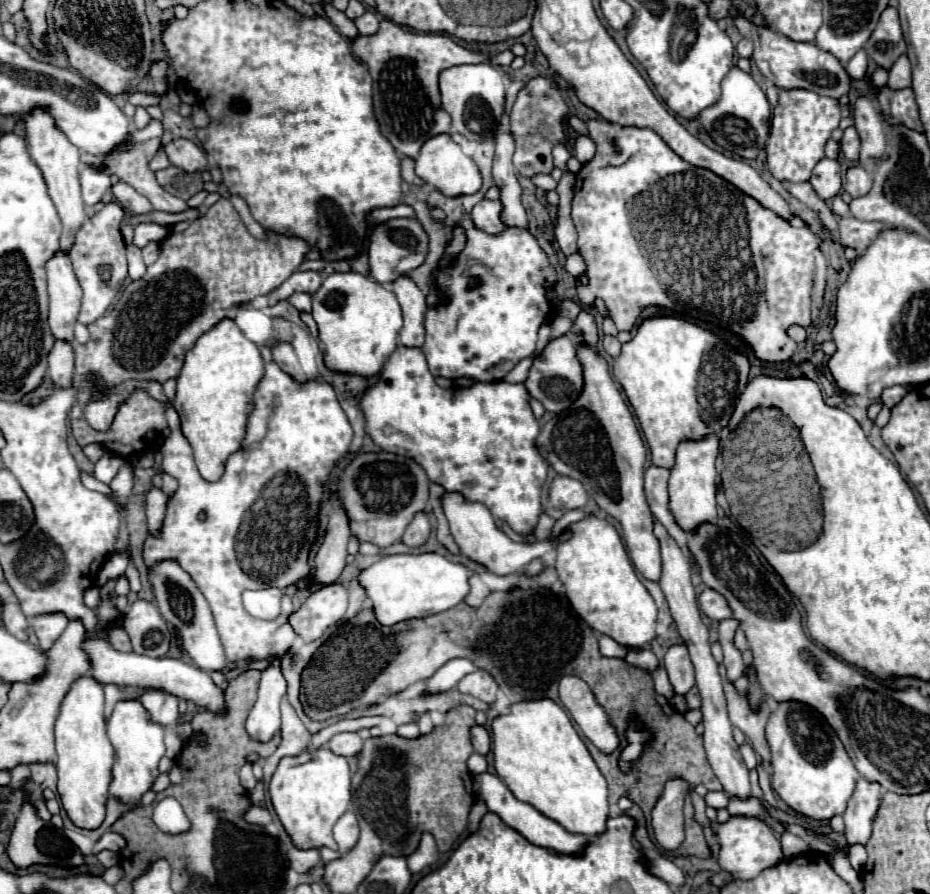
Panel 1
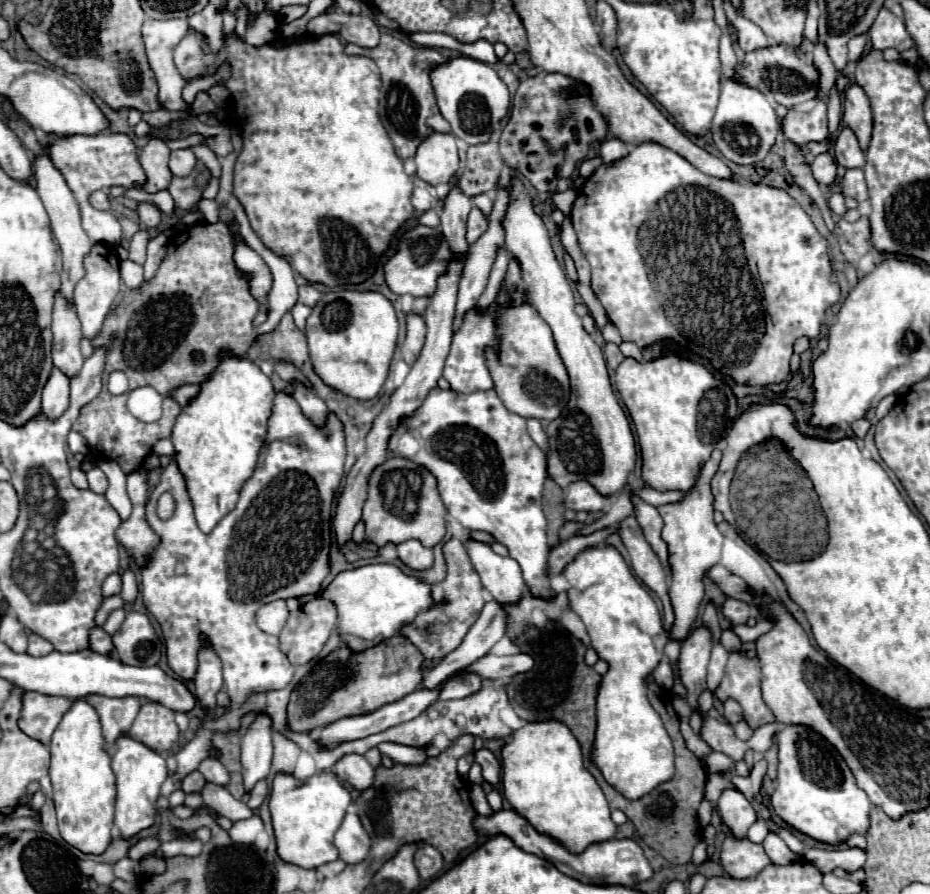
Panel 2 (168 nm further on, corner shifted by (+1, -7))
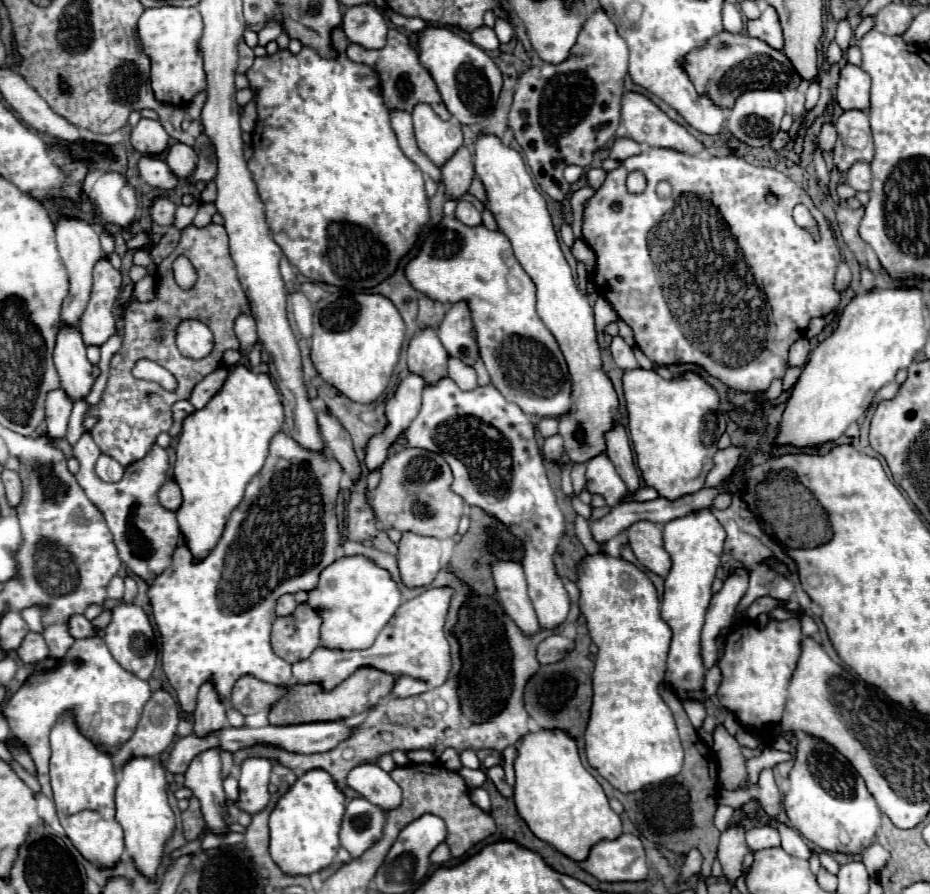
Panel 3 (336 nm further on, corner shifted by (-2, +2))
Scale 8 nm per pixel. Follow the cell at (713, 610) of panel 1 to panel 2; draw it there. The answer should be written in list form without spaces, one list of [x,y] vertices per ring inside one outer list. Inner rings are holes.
[[[727,597],[721,605],[721,613],[735,627],[735,625],[743,625],[749,619],[751,609],[749,609],[747,603],[743,603],[739,599],[733,599],[733,597]]]

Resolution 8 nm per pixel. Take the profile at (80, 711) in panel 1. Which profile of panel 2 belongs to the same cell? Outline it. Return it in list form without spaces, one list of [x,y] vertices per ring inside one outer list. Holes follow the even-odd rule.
[[[77,699],[63,715],[51,739],[51,783],[61,837],[83,853],[103,853],[111,841],[115,773],[101,733],[99,715],[85,699]]]

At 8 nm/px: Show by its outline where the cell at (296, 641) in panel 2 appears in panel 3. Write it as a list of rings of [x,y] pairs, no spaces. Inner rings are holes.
[[[298,604],[290,616],[276,618],[270,638],[274,654],[290,664],[306,660],[320,646],[320,624],[320,614],[308,604]]]

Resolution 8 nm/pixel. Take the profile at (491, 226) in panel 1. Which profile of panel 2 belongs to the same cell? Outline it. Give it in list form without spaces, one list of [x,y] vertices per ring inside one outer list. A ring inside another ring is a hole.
[[[473,207],[467,219],[467,241],[475,243],[485,231],[487,231],[487,217],[481,213],[481,209]]]

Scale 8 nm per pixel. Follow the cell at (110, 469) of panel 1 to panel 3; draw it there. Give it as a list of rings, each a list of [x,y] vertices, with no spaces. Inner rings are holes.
[[[102,454],[96,462],[96,474],[104,480],[104,482],[118,482],[124,474],[124,468],[110,456]]]

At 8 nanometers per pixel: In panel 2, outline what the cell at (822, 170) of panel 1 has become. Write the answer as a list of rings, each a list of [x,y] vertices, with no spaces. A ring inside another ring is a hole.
[[[821,153],[821,155],[817,155],[813,159],[811,171],[813,171],[813,177],[817,179],[817,183],[821,187],[829,187],[829,185],[833,185],[835,177],[837,177],[837,163],[835,163],[835,159],[831,155]]]

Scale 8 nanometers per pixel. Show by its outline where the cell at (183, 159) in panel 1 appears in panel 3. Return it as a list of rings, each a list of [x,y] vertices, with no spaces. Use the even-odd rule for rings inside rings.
[[[174,144],[168,148],[168,154],[166,154],[166,164],[168,168],[172,170],[172,174],[180,180],[188,178],[190,172],[194,172],[196,168],[196,152],[186,146],[186,144]]]

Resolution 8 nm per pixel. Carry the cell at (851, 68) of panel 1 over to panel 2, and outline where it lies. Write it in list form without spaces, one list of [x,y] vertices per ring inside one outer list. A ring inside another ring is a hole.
[[[859,35],[849,41],[849,61],[859,61],[863,57],[865,43],[867,43],[867,35]]]

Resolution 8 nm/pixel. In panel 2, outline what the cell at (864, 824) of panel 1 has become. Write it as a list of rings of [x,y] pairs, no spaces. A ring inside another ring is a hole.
[[[861,847],[831,849],[831,851],[823,851],[823,855],[817,855],[817,849],[807,849],[805,859],[813,863],[821,873],[829,873],[835,867],[841,867],[845,871],[855,871],[865,865],[867,853]]]

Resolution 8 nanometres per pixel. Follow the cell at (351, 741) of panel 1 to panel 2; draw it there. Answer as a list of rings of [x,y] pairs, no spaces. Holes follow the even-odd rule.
[[[359,753],[343,755],[333,765],[333,771],[339,775],[341,781],[347,781],[357,789],[367,789],[373,783],[373,775],[375,775],[371,763]]]

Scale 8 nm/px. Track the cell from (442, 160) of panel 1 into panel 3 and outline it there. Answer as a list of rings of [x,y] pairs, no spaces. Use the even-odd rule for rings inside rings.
[[[428,104],[414,106],[412,122],[414,122],[414,136],[418,148],[436,166],[442,166],[464,144],[460,124],[438,118]]]

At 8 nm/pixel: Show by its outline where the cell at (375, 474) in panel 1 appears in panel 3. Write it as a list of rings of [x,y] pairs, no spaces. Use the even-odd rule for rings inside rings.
[[[406,448],[382,464],[382,480],[374,490],[376,518],[384,528],[414,532],[420,536],[452,538],[464,512],[464,500],[452,490],[452,472],[446,460],[430,450]]]

